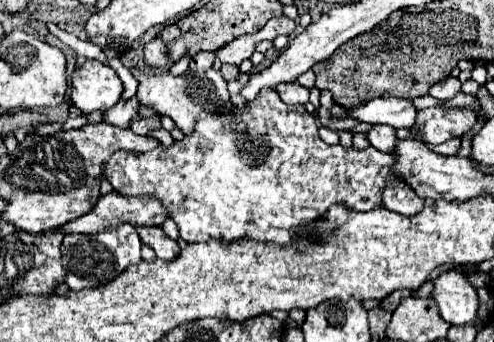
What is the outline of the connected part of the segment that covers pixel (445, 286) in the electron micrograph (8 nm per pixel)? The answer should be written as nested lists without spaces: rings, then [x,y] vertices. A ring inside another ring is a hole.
[[[449,269],[433,281],[429,299],[439,309],[439,315],[451,325],[463,325],[475,321],[477,315],[477,291],[467,281],[465,273]]]

